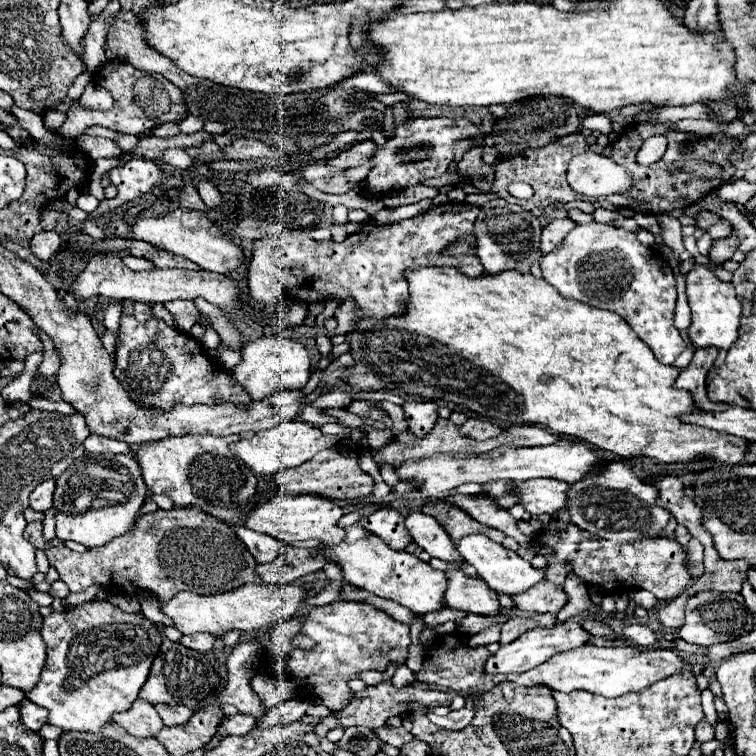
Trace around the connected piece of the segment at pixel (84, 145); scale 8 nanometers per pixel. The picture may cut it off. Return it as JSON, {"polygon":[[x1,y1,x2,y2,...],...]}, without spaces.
{"polygon":[[78,136,76,146,80,152,90,156,92,160,96,158,120,158,122,150,114,140,108,138,94,138,94,136]]}

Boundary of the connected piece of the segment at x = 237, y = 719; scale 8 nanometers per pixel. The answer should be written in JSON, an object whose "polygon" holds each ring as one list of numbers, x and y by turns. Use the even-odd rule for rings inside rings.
{"polygon":[[236,714,236,716,226,716,220,726,218,726,218,736,236,736,236,734,248,734,256,726,256,718,248,714]]}

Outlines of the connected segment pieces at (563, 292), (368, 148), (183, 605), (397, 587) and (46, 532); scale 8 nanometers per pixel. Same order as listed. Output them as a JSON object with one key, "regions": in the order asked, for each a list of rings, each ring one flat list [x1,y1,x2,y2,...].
{"regions":[[[590,222,584,226,578,226,572,230,562,244,546,254,540,262,542,276,544,280,558,290,560,296,584,302,592,308,602,308,602,310,612,310,620,314,628,326,638,334,638,338,654,352,654,356,664,362,672,364,678,354,686,348,684,338,680,332,674,328,674,308,676,308,676,280,674,274,668,266,666,260,662,260,652,248,644,248,634,232,628,232,624,228,614,228,608,224,598,224]],[[364,140,364,142,350,146,348,150,342,150,338,156,326,158,324,164,340,168,340,170,348,170,348,168,364,164,372,156,372,152,376,152,376,144,372,140]],[[244,584,236,590,230,592,222,592,222,594,196,594,196,592,178,592,176,596,172,596,170,600,160,604,162,614,166,614,172,622,174,628,180,630,182,634,196,634,196,632,208,632,214,638,224,636,230,630,242,630,242,632,256,632,266,628,268,624,276,624,280,620,288,620,296,614,300,600,306,596,306,590,302,586,294,586,294,584]],[[358,524,346,528,346,540,336,548,324,548,324,554,328,560,342,566,342,576,356,588,364,588,380,598,394,600,422,616,444,608,444,592,448,586,446,572,434,570,428,562,420,562,406,550,388,548,388,544,380,542,378,536,364,532,364,528]],[[50,508,44,513,45,517,43,520,43,536,48,540,52,540,56,538,55,533,55,510,54,508]]]}

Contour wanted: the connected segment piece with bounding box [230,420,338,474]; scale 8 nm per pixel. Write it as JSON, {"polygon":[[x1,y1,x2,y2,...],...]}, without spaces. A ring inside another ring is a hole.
{"polygon":[[290,420,290,422,282,422,270,430,262,430,256,432,254,438,250,440,238,440,234,444,230,444,232,454,236,454,240,460,246,462,246,466,256,472,256,474,278,474,282,470,288,468,296,468,302,462,310,460,316,452,330,448,332,444,336,444,338,438,336,436,324,436,316,426,306,424,302,420]]}

